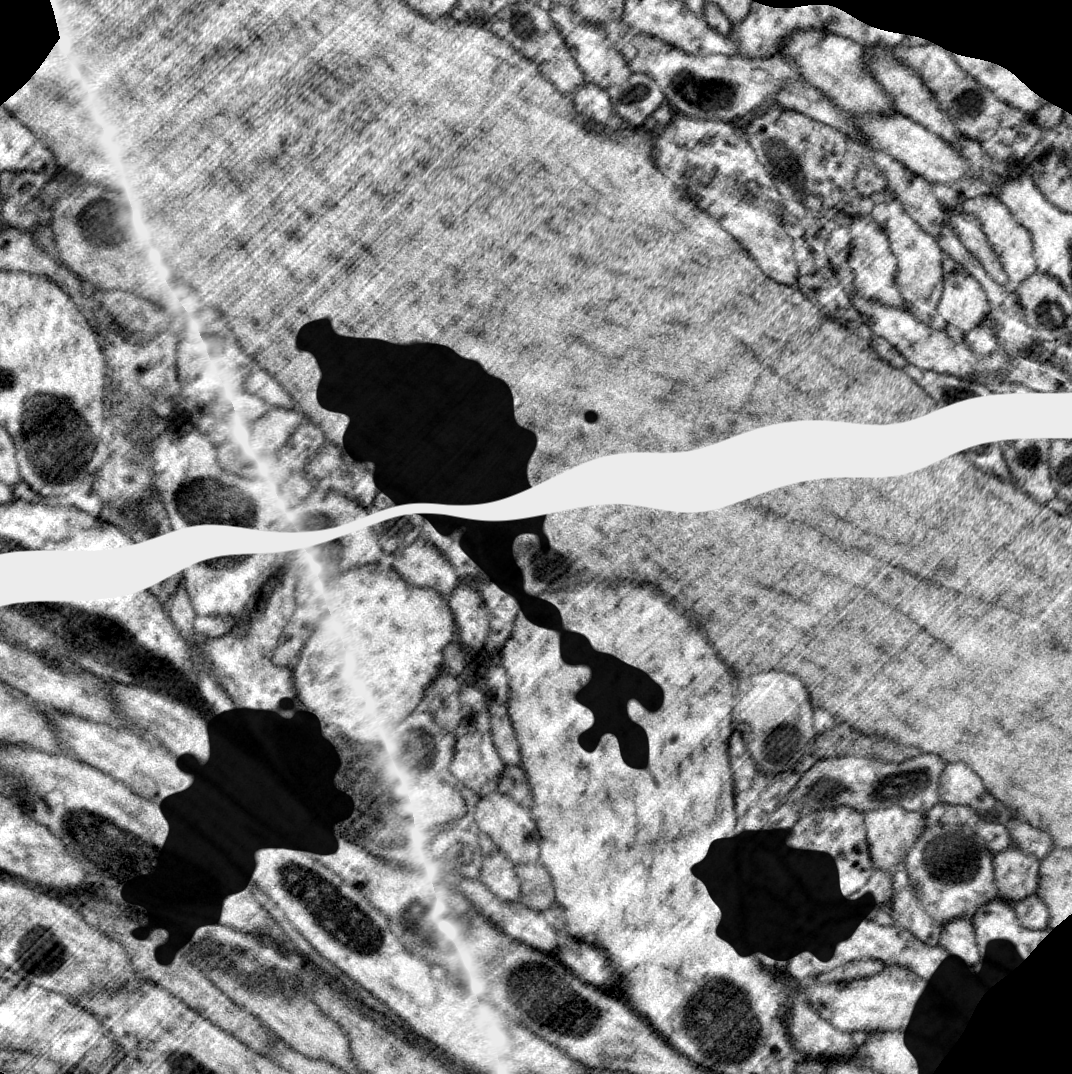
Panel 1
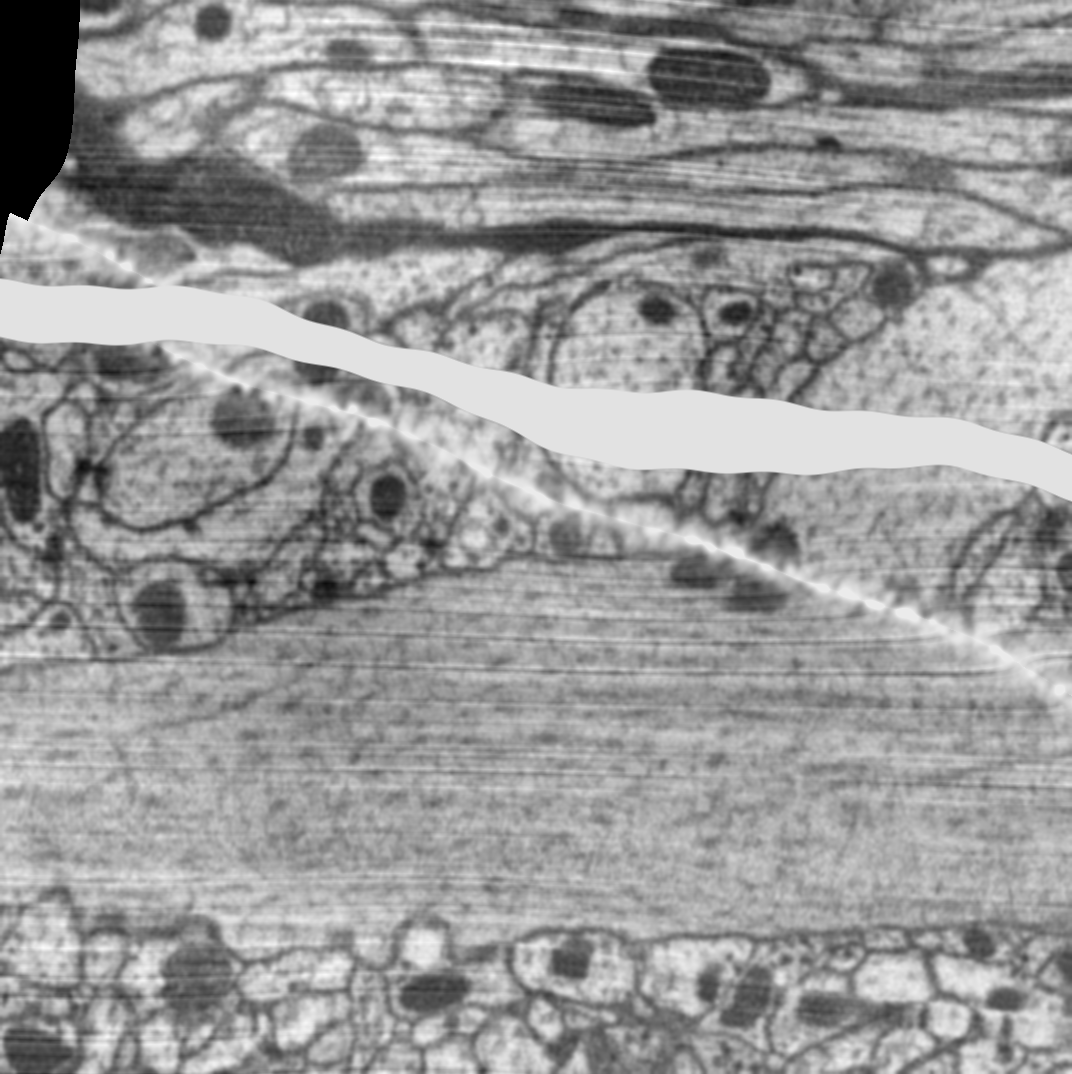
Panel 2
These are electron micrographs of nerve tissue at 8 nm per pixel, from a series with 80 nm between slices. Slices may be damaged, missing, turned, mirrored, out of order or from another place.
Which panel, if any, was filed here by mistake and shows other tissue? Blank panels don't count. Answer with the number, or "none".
none

